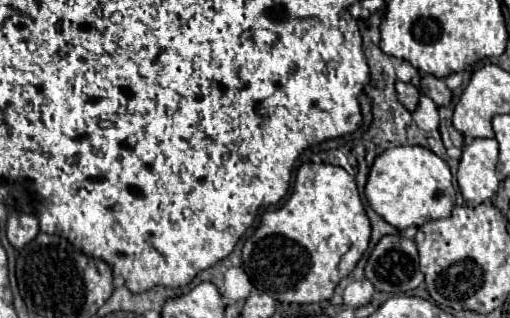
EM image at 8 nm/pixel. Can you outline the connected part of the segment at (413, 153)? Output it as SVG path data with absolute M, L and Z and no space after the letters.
M420 145L386 149L374 161L364 193L368 205L400 231L406 227L420 227L432 219L448 217L456 199L448 163Z

